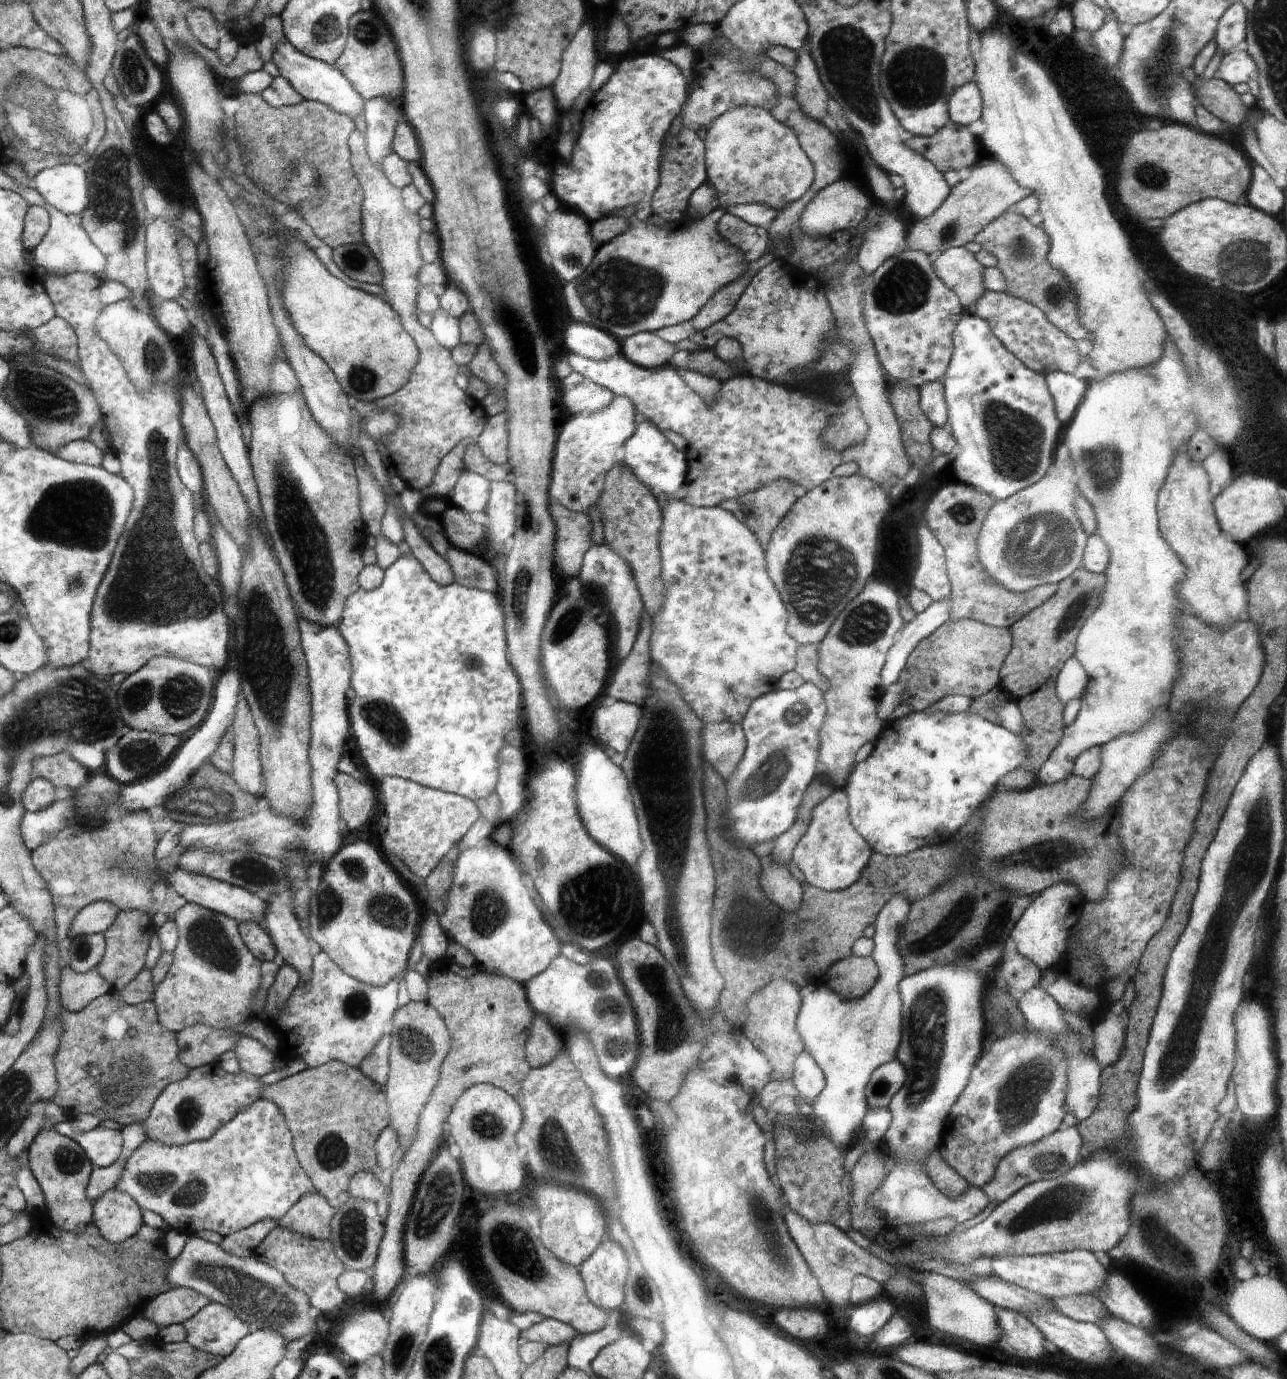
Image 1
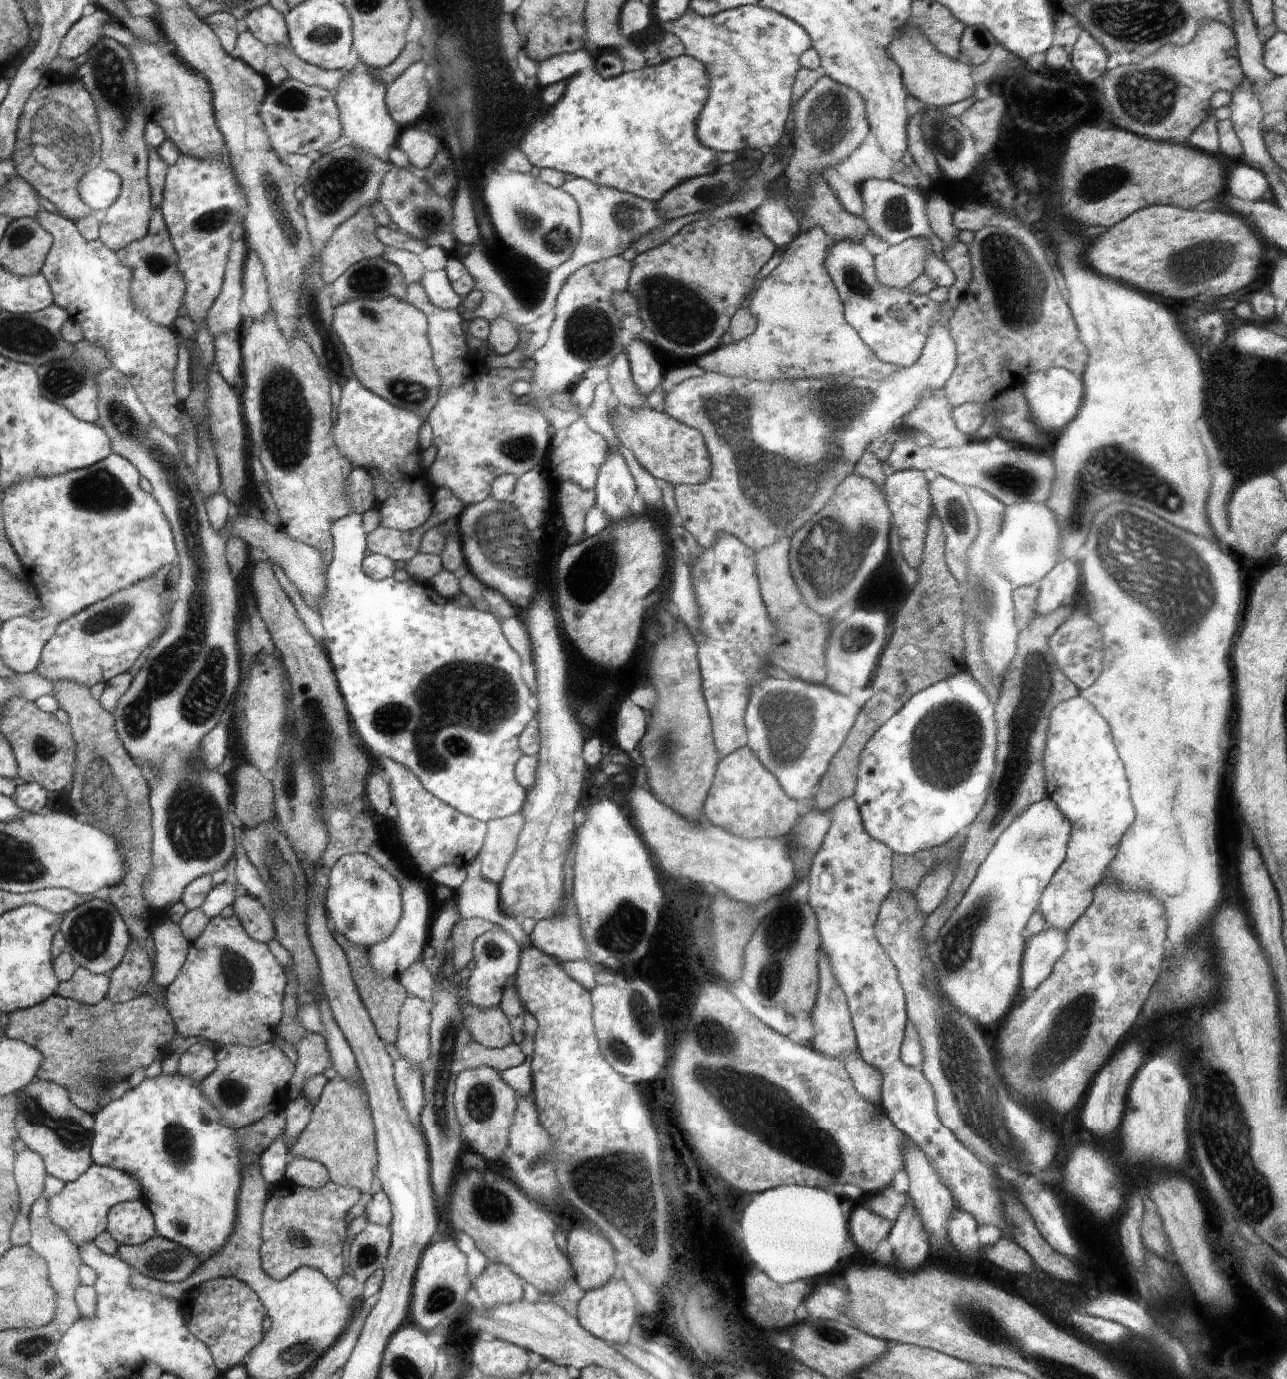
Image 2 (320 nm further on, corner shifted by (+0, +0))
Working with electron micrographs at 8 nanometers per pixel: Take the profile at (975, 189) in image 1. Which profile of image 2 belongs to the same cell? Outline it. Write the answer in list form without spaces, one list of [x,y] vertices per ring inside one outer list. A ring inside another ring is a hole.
[[[914,238],[881,250],[874,260],[878,280],[884,286],[908,288],[918,276],[923,275],[928,251],[928,246]]]

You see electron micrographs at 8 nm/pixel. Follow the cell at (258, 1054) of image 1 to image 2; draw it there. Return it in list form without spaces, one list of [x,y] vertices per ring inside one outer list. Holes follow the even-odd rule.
[[[308,1032],[305,1037],[292,1046],[297,1053],[298,1081],[310,1080],[332,1067],[328,1046],[320,1033]]]

